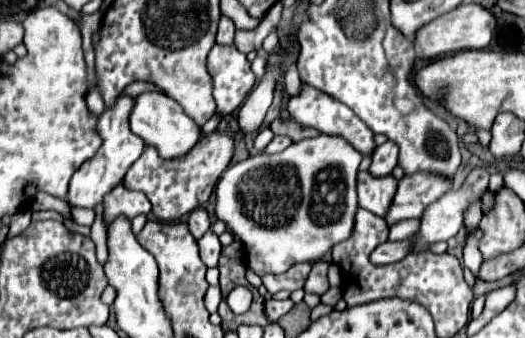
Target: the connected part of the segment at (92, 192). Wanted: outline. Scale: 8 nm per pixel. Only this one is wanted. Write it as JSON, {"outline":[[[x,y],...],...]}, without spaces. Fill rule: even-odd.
{"outline":[[[124,96],[124,98],[118,98],[116,104],[112,108],[106,108],[106,112],[100,116],[98,134],[102,138],[102,146],[100,146],[100,150],[96,152],[94,158],[90,158],[88,162],[84,162],[76,170],[76,174],[70,180],[66,202],[72,208],[94,208],[96,204],[102,204],[104,196],[112,188],[116,188],[116,184],[122,182],[122,178],[126,176],[128,168],[142,156],[142,152],[144,152],[144,140],[138,138],[136,134],[132,134],[132,130],[128,126],[130,108],[132,108],[132,98]]]}

